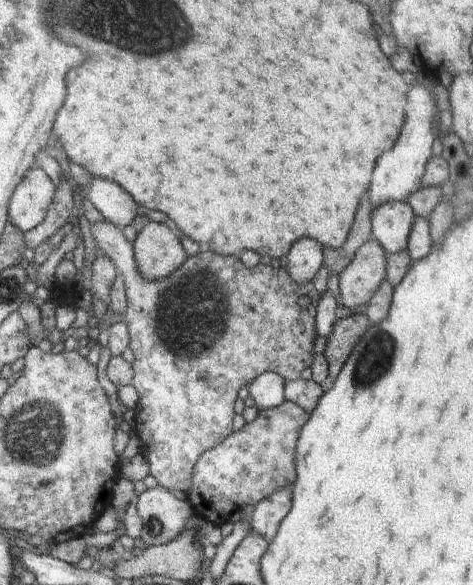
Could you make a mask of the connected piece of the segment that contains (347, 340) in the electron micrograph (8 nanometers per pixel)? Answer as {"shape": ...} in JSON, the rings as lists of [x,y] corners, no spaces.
{"shape":[[[359,313],[335,322],[333,331],[326,337],[326,350],[323,353],[328,363],[328,375],[333,381],[370,323],[367,314]]]}

